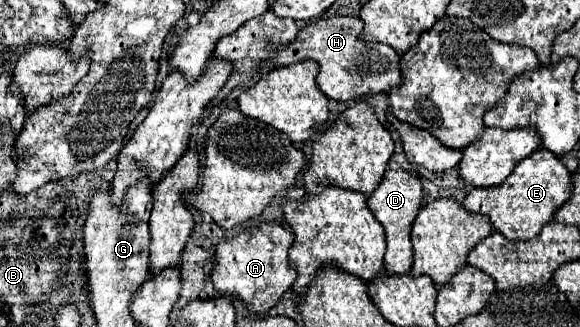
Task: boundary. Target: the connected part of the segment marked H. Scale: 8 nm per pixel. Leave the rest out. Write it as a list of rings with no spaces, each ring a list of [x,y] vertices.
[[[331,17],[331,19],[317,19],[315,23],[303,27],[297,37],[287,43],[283,49],[273,51],[269,61],[275,65],[291,65],[303,59],[313,59],[319,63],[317,85],[329,99],[349,101],[363,95],[373,93],[387,93],[389,89],[401,83],[399,73],[399,53],[381,43],[365,43],[359,39],[361,33],[361,19],[359,17]]]

